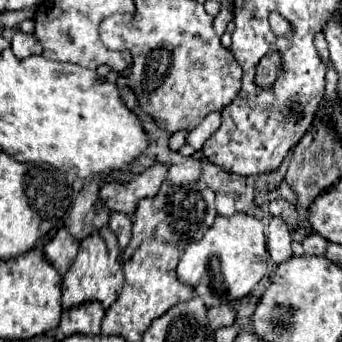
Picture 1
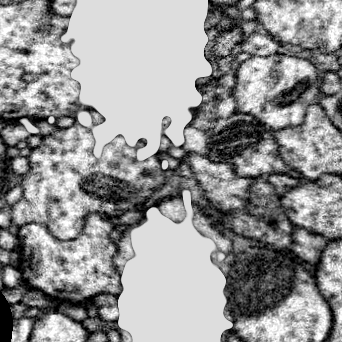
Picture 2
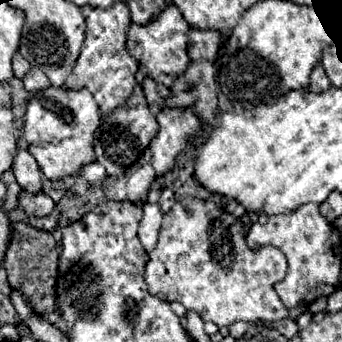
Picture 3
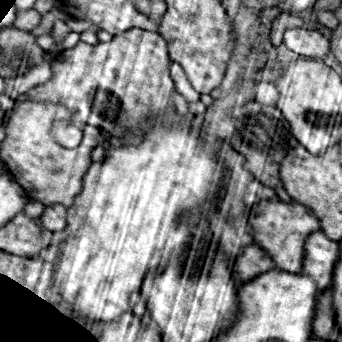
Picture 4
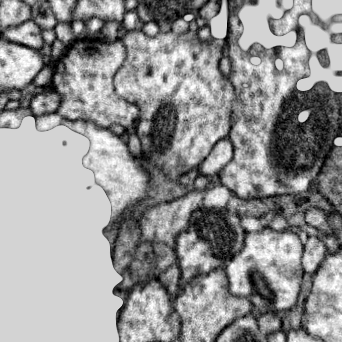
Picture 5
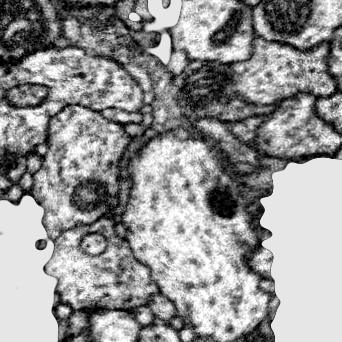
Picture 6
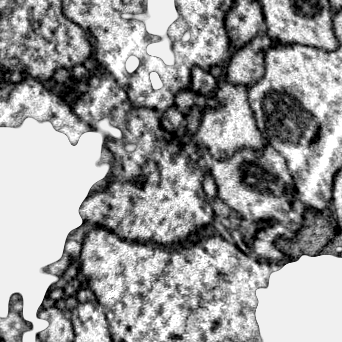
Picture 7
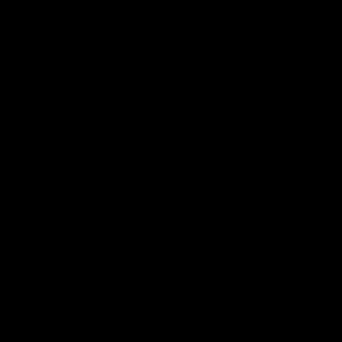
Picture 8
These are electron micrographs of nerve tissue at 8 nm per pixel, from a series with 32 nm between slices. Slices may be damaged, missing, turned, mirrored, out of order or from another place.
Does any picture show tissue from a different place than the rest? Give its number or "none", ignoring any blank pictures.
7

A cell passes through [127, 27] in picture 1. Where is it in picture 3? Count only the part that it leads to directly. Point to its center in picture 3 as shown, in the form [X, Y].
[202, 260]

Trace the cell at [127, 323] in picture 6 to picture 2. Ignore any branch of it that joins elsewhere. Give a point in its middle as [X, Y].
[56, 338]

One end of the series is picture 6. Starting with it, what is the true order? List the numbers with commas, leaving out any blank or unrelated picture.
6, 4, 1, 3, 2, 5

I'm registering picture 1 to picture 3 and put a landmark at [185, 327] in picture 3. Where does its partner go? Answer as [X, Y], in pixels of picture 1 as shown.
[231, 23]

